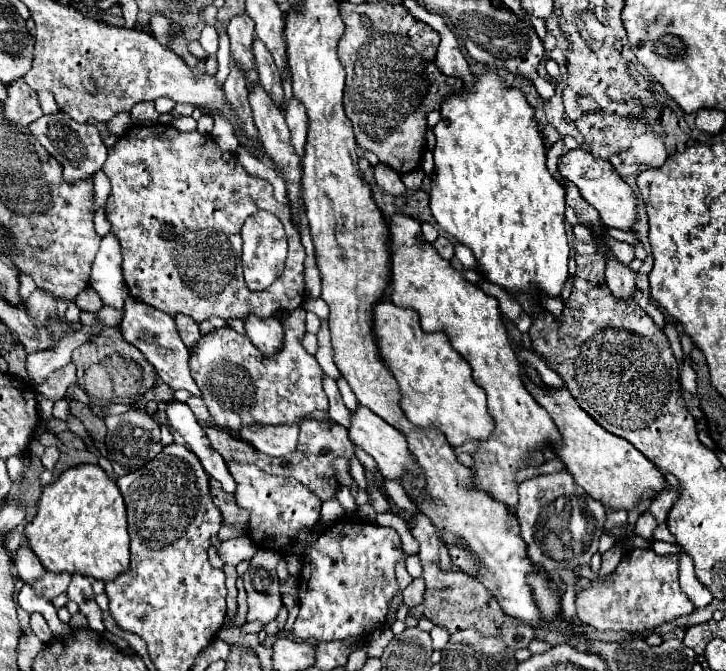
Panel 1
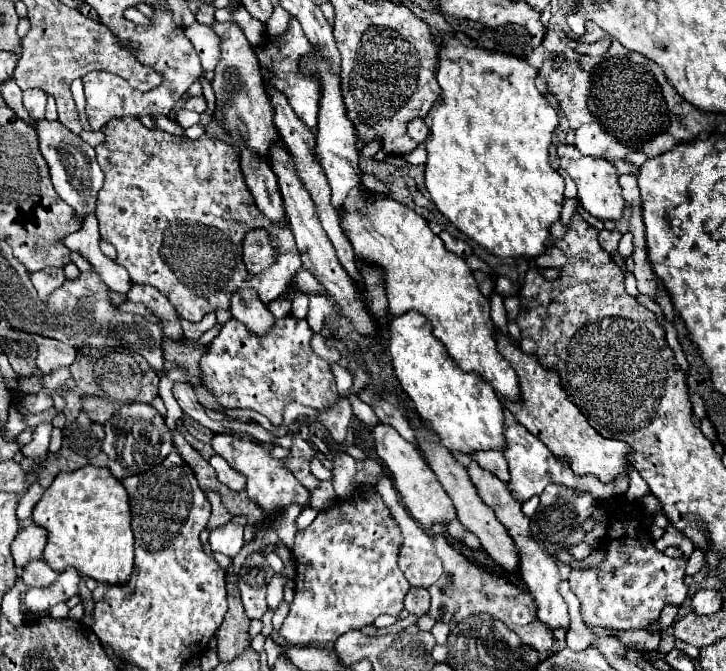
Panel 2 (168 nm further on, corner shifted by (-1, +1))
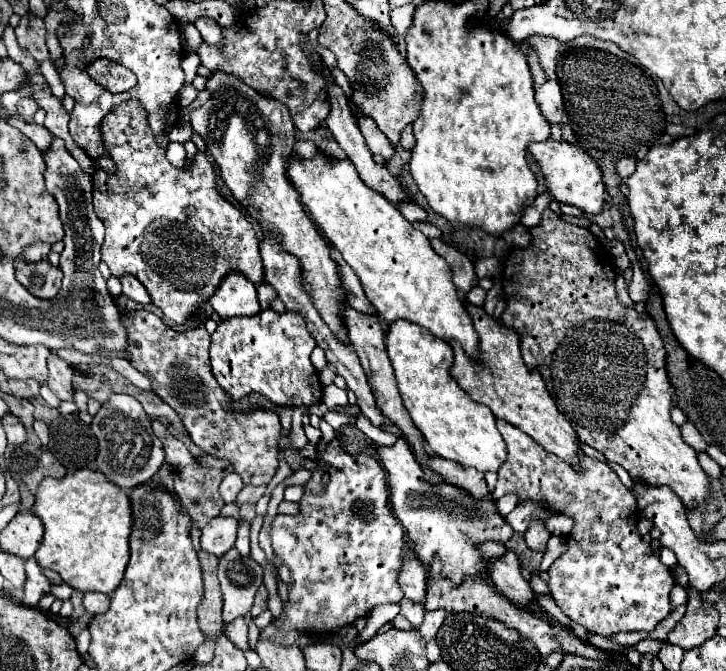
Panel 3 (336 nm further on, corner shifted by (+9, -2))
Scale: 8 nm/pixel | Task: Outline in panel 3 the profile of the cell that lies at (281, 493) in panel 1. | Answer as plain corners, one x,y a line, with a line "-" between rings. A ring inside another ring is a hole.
122,309
120,317
128,333
124,357
150,377
152,391
178,413
192,441
208,455
228,459
244,485
266,485
278,469
276,441
282,433
278,415
264,407
258,407
252,413
238,413
230,407
230,397
210,371
210,333
206,327
202,325
186,331
172,329
146,309

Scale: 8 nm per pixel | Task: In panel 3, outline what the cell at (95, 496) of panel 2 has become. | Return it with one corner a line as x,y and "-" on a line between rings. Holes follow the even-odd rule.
78,469
62,479
46,477
32,511
44,523
44,539
34,559
40,567
56,571
66,585
80,591
110,595
122,581
130,559
132,507
130,497
118,485
106,481
100,471

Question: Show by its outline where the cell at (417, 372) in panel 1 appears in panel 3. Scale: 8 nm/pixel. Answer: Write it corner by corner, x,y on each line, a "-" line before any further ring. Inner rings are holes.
396,321
386,335
386,351
394,367
402,403
428,447
436,455
464,467
476,467
482,473
498,471
506,459
506,445
496,429
496,417
488,407
472,401
450,377
452,347
416,323

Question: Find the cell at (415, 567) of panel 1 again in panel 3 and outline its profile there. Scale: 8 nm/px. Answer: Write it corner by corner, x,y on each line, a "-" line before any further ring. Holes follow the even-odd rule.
406,545
406,551
410,551
410,557
406,561
402,561
402,571
400,571
400,587
404,591
404,597
414,601
414,603
422,603
424,601
424,593
426,593
426,567
416,559
412,545

